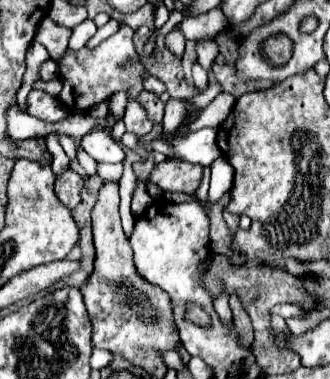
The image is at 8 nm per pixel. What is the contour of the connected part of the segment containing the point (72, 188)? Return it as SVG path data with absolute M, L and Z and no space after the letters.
M67 168L55 180L55 194L67 208L75 208L81 202L81 190L83 190L83 178L71 168Z

